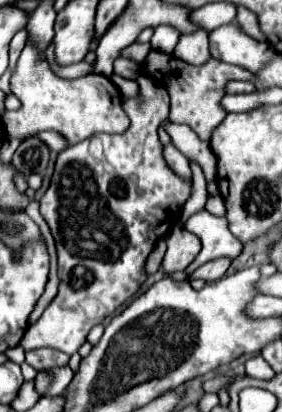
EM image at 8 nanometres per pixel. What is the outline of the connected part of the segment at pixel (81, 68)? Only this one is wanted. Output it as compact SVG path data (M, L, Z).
M53 40L46 51L46 58L48 58L51 70L53 70L59 78L81 78L81 76L93 72L93 64L89 64L89 62L85 62L85 60L81 60L81 62L77 62L77 64L67 64L67 66L57 64Z

